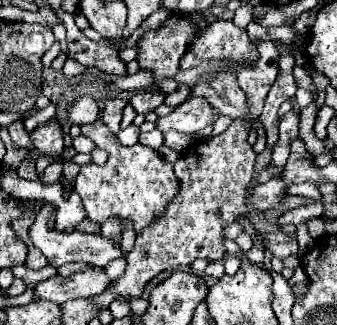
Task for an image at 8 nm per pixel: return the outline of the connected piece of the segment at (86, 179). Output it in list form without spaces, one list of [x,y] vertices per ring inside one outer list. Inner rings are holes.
[[[100,119],[84,125],[82,135],[90,137],[96,143],[96,147],[108,153],[108,161],[102,167],[86,165],[76,177],[74,191],[80,195],[86,215],[96,223],[104,223],[110,215],[118,213],[122,223],[130,217],[134,221],[136,233],[142,233],[148,225],[154,223],[156,215],[160,215],[178,193],[178,179],[172,171],[172,163],[168,163],[158,151],[142,143],[122,147],[116,135]]]

